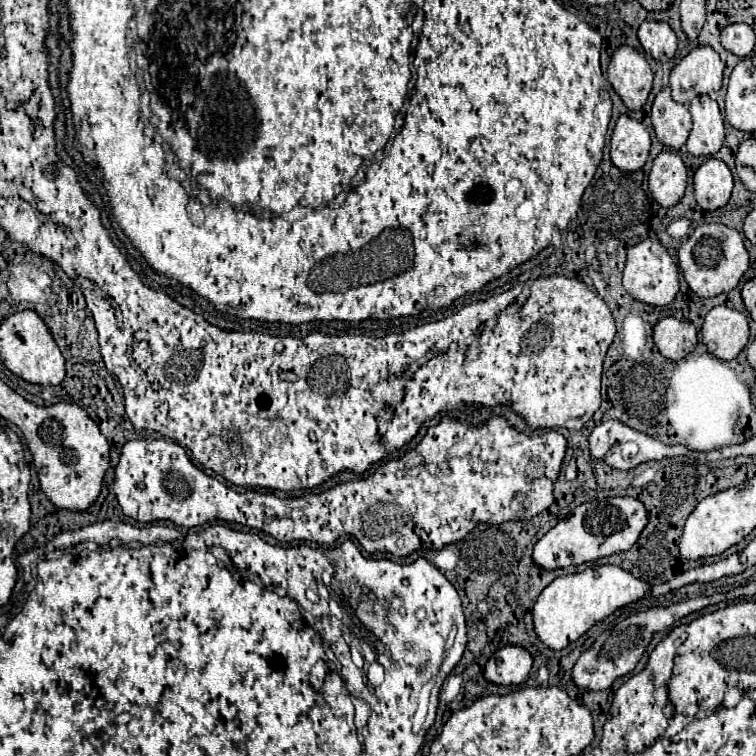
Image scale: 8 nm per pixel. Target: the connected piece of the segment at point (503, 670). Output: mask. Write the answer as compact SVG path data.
M522 646L498 648L486 662L484 676L496 684L522 684L528 680L532 670L532 656Z

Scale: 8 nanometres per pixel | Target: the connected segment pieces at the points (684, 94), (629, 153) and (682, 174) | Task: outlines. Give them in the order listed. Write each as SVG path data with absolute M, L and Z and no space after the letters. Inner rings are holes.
M712 46L694 48L670 72L672 98L686 104L700 94L714 94L722 86L724 64Z
M622 114L614 126L610 140L610 156L614 166L626 172L640 170L650 154L650 132L638 120Z
M670 150L660 152L654 158L652 172L648 176L648 188L652 198L664 208L676 206L684 196L686 176L686 166L678 154Z

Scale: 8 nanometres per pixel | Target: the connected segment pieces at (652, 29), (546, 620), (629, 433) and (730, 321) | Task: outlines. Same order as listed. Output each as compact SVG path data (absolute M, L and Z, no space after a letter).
M644 22L638 30L638 40L648 56L658 62L668 62L676 54L676 34L666 22Z
M618 566L586 568L584 572L560 576L542 590L532 608L534 630L548 648L562 650L576 638L580 638L586 630L590 630L596 622L610 616L616 608L647 597L649 589L649 585L643 580L634 578L628 570L622 570Z
M614 420L598 424L592 430L590 452L592 452L592 458L604 460L606 464L610 464L616 470L632 470L632 468L636 468L644 462L650 462L650 460L664 460L664 458L676 458L676 456L682 456L682 454L690 454L690 450L686 446L662 444L660 440L656 440L650 434L644 434L640 430L634 430L634 428L630 428L622 422L614 422Z
M726 306L712 308L702 324L704 344L720 360L734 360L748 344L748 318Z

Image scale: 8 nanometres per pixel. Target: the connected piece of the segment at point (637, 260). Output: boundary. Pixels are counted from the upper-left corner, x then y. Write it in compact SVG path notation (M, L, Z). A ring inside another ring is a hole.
M648 238L628 250L628 260L624 268L624 288L632 298L650 306L668 306L674 300L680 288L678 266L674 264L672 256L660 244L658 238Z

